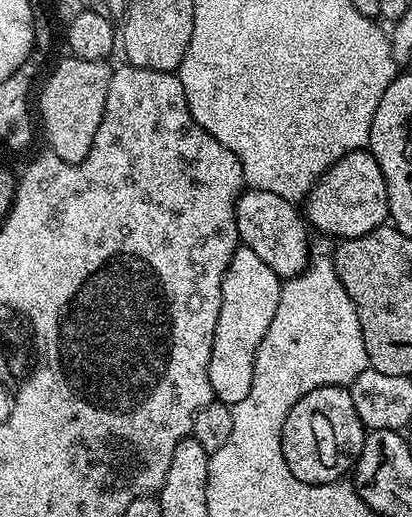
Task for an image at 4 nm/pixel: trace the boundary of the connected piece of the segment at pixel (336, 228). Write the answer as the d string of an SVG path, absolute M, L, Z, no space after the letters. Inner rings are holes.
M369 150L349 151L336 161L314 183L313 189L304 197L304 218L311 228L335 235L335 240L355 239L372 233L372 229L387 222L388 193L384 185L384 173Z

